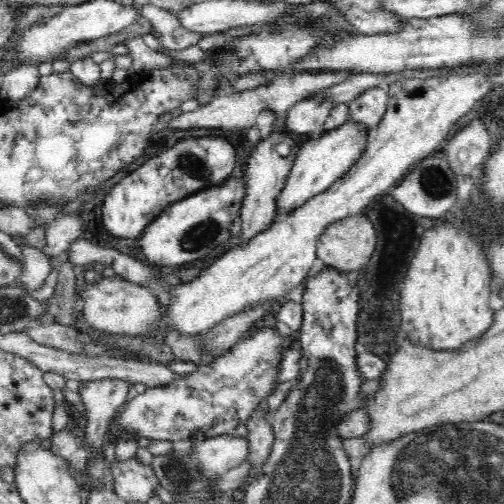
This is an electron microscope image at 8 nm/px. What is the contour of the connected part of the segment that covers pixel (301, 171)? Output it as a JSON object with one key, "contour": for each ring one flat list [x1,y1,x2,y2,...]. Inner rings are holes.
{"contour":[[352,119,331,131,321,131,316,138,308,137,298,148,294,164,289,172,286,185,276,198,278,213,289,213,314,196,326,191,363,155,367,147,370,130]]}

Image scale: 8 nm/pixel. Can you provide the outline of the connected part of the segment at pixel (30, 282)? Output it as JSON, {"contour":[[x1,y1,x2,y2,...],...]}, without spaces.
{"contour":[[22,245,20,247,23,254,24,270,22,270,19,283,23,284,24,290,32,292,40,288,52,272,52,260,36,246]]}

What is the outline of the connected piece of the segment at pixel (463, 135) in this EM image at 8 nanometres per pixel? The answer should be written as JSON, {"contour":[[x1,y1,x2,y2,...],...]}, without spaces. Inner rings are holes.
{"contour":[[472,119,444,144,444,153,451,169,458,177,470,176,488,158,490,134,486,125]]}

